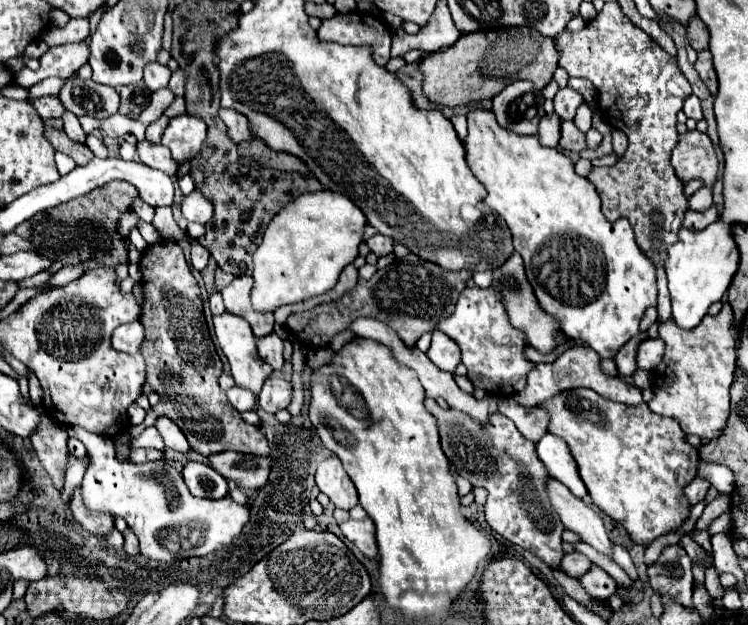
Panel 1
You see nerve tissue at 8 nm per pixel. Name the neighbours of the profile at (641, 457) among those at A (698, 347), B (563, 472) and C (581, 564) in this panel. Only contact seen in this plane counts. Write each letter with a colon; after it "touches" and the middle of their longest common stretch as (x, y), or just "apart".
A: touches (667, 416)
B: touches (573, 458)
C: apart

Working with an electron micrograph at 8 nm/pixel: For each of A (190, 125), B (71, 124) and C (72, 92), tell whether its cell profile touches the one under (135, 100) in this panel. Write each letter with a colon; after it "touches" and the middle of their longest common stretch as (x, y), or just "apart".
A: apart
B: apart
C: touches (119, 98)

